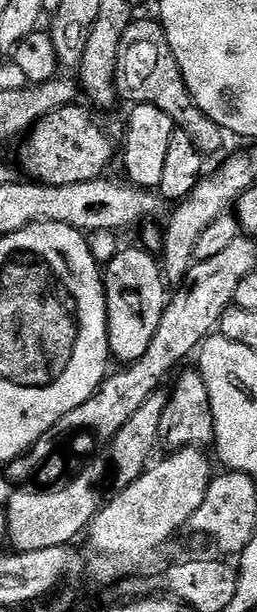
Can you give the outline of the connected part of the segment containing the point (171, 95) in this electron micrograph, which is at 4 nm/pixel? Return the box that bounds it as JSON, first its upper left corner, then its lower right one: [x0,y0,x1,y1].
[114,18,228,156]

